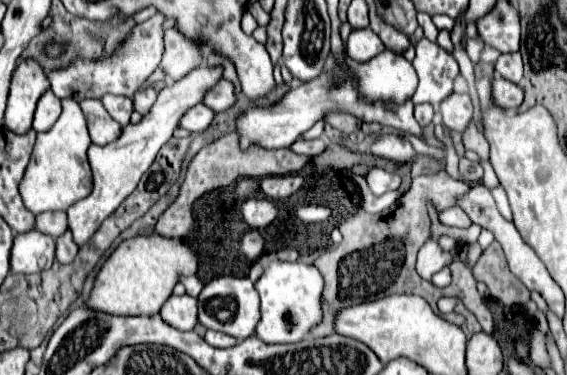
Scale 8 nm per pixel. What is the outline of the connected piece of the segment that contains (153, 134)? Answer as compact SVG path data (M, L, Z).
M198 66L198 68L194 68L182 80L178 80L170 86L164 86L158 92L156 104L142 118L142 122L124 126L124 130L116 142L112 142L108 146L96 146L96 144L90 146L88 160L90 160L92 174L94 174L92 194L68 208L70 230L72 230L74 242L78 246L86 244L86 240L90 240L90 236L94 236L94 232L100 228L102 220L106 220L106 216L110 216L122 204L122 200L126 200L126 196L130 196L130 192L134 192L140 176L150 168L158 150L172 138L172 132L180 126L182 116L192 106L200 104L204 100L206 92L210 88L214 88L214 84L218 84L218 80L222 80L222 66Z

